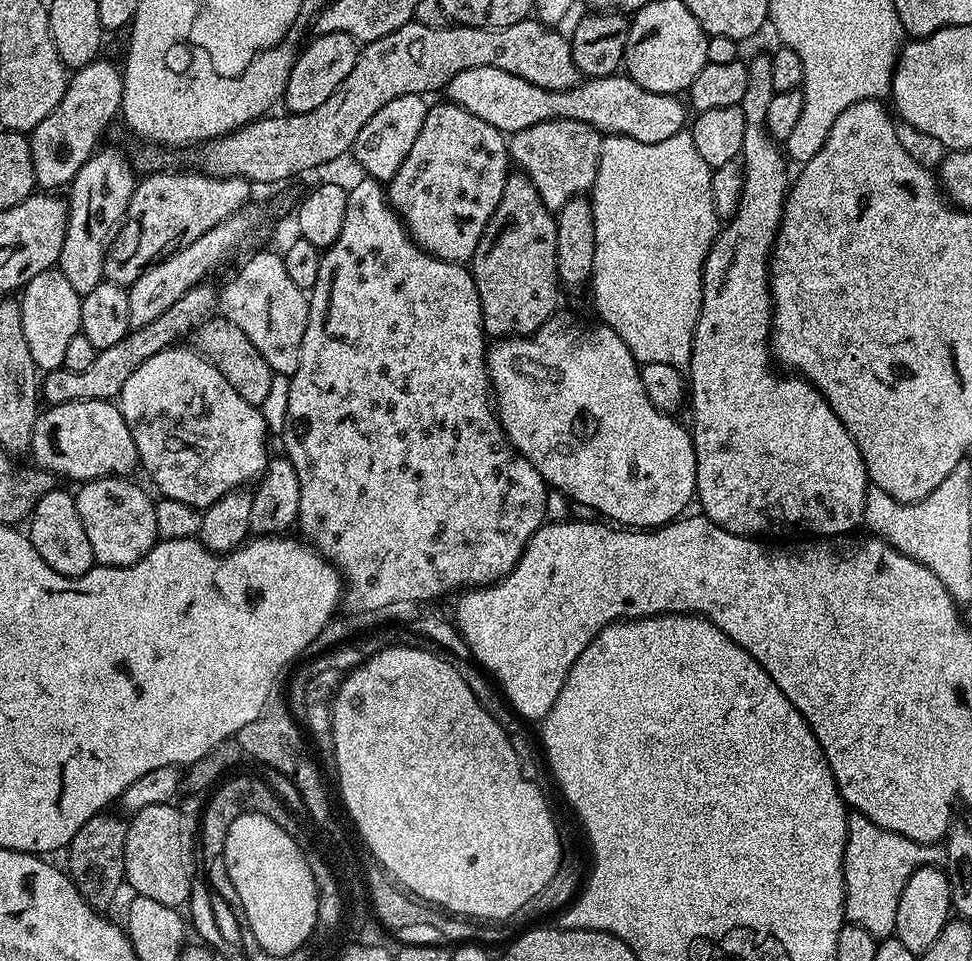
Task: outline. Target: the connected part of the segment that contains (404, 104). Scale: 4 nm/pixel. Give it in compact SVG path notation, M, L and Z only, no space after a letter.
M406 94L402 98L394 98L394 102L386 102L362 130L358 130L358 138L354 138L351 155L356 156L365 177L387 182L398 174L398 166L410 154L410 146L414 146L419 132L422 131L422 122L426 122L426 114L430 107L429 101L424 96Z

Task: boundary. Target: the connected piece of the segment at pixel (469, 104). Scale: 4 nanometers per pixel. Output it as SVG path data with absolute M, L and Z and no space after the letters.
M474 66L470 70L462 70L462 74L454 74L454 78L450 78L450 82L446 85L447 92L447 99L451 103L457 104L462 110L470 110L474 118L482 118L482 122L490 122L490 126L505 134L521 132L526 130L526 126L538 126L538 122L547 120L577 120L586 122L601 134L625 136L634 138L634 142L653 144L666 142L666 138L674 138L674 134L685 131L690 120L689 109L679 95L667 96L642 90L642 86L638 86L638 82L634 82L626 74L593 76L578 82L572 88L551 92L542 86L534 86L534 82L526 82L526 78L518 78L518 74L498 70L498 66Z

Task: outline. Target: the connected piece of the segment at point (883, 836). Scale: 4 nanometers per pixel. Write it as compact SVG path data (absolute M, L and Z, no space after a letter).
M848 813L848 841L844 851L844 919L860 924L867 932L888 938L895 933L898 898L916 868L945 863L943 847L919 844L902 834L894 834L863 816Z

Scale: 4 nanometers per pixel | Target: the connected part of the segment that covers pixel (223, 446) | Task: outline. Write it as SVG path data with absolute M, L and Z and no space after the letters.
M173 346L154 354L154 358L146 358L146 362L130 374L126 386L122 386L118 407L140 455L139 467L152 475L160 494L203 510L218 502L222 494L258 481L268 465L270 452L264 441L266 427L261 409L247 404L238 390L234 390L234 386L230 386L230 382L226 382L220 371L195 347L180 347L184 346Z

